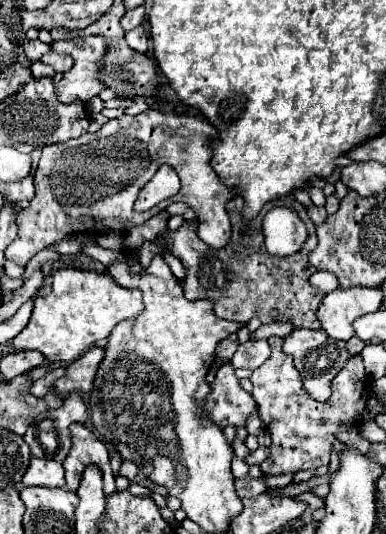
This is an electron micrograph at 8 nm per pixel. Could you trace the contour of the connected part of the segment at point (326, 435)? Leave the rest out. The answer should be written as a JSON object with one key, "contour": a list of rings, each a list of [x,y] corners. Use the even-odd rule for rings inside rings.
{"contour":[[[270,337],[268,339],[272,355],[270,359],[258,367],[250,381],[254,385],[252,395],[260,409],[260,419],[264,427],[268,429],[268,435],[272,437],[270,455],[260,465],[264,475],[282,475],[290,471],[302,471],[302,469],[318,469],[322,465],[328,465],[330,461],[330,447],[334,443],[334,433],[346,425],[354,423],[366,401],[362,399],[362,393],[366,391],[366,373],[362,365],[362,357],[350,357],[350,363],[342,369],[342,373],[336,375],[332,383],[332,395],[325,402],[312,401],[308,393],[302,387],[302,379],[292,363],[292,357],[282,351],[282,339]]]}

